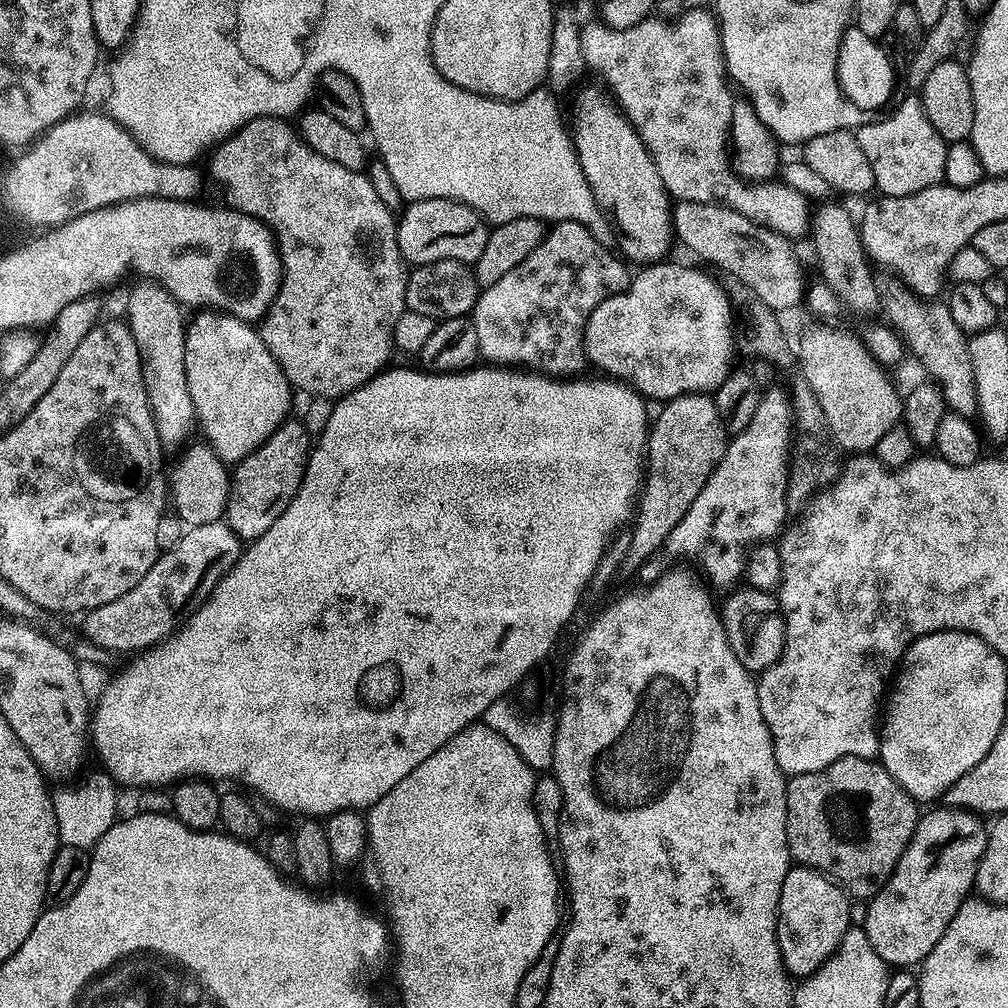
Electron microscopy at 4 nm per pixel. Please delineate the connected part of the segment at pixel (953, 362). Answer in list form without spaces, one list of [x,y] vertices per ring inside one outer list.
[[[899,278],[891,279],[881,279],[879,281],[882,312],[883,315],[888,315],[889,321],[887,320],[887,323],[892,331],[903,340],[905,349],[910,353],[910,356],[913,356],[932,375],[929,377],[932,377],[940,385],[949,409],[957,412],[960,416],[975,417],[977,415],[976,387],[974,386],[974,366],[970,362],[970,350],[968,349],[969,337],[954,323],[954,318],[950,314],[947,303],[929,302],[927,299],[917,296],[903,280]]]

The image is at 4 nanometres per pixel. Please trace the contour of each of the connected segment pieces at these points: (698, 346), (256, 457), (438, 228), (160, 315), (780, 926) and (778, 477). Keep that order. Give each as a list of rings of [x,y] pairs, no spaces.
[[[657,262],[641,267],[640,273],[633,275],[628,281],[628,287],[622,289],[618,294],[607,296],[602,303],[593,310],[588,325],[585,328],[586,354],[587,357],[600,368],[605,368],[609,377],[623,382],[636,389],[641,396],[667,402],[676,396],[687,396],[689,392],[699,392],[701,394],[715,393],[730,373],[733,371],[732,355],[738,352],[738,332],[732,329],[734,324],[734,309],[732,302],[723,283],[720,284],[712,276],[707,276],[704,272],[699,272],[696,268],[687,268],[684,264],[668,264],[669,262]]]
[[[289,419],[262,447],[235,465],[228,485],[226,523],[241,541],[251,542],[266,534],[298,494],[308,465],[308,439],[310,433],[303,423]]]
[[[442,198],[411,201],[399,213],[396,225],[400,253],[412,266],[439,260],[460,260],[464,264],[475,265],[482,250],[486,250],[489,231],[488,221],[479,212],[465,204]]]
[[[140,282],[140,285],[128,296],[128,329],[134,334],[134,342],[140,351],[140,365],[146,386],[146,398],[154,418],[154,426],[158,430],[158,438],[165,449],[180,448],[192,436],[192,428],[197,427],[194,402],[190,398],[190,390],[186,382],[186,316],[182,313],[182,305],[172,295],[154,282]]]
[[[803,866],[789,867],[786,878],[782,882],[782,894],[778,902],[780,915],[776,925],[778,950],[784,959],[784,968],[789,977],[803,978],[814,974],[834,954],[834,950],[847,934],[850,921],[848,921],[849,897],[835,880],[827,877],[822,872],[815,872],[812,868]]]
[[[774,386],[761,395],[758,410],[754,410],[754,418],[750,418],[750,426],[746,426],[746,430],[735,433],[729,439],[722,462],[718,462],[706,486],[702,486],[702,494],[694,498],[682,522],[678,522],[678,526],[674,526],[674,530],[668,535],[667,547],[673,548],[680,556],[697,556],[702,560],[705,570],[708,571],[707,579],[713,585],[714,583],[735,585],[737,583],[735,580],[739,581],[744,575],[744,561],[748,549],[759,542],[768,542],[779,537],[789,519],[786,500],[789,471],[790,400],[785,389],[783,392],[780,386]]]

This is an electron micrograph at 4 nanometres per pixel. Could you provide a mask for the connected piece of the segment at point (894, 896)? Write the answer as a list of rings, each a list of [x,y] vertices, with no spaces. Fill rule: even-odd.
[[[936,807],[940,808],[917,819],[914,834],[902,858],[898,858],[898,866],[894,866],[894,874],[865,907],[868,909],[862,927],[870,938],[870,946],[889,966],[900,970],[919,965],[938,946],[938,938],[946,934],[950,918],[958,914],[958,906],[973,891],[976,866],[988,841],[988,828],[977,813],[967,808]]]

